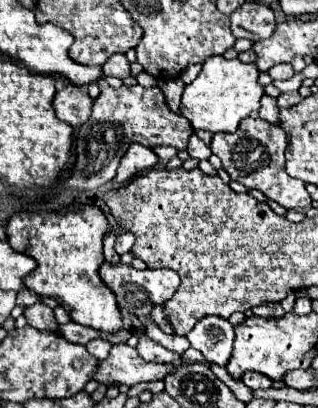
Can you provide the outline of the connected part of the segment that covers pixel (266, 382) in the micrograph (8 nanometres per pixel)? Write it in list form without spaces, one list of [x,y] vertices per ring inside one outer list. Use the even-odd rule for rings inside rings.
[[[245,372],[245,374],[243,374],[243,382],[245,382],[251,390],[271,388],[271,386],[273,386],[273,380],[269,380],[265,374],[259,374],[259,372]]]

